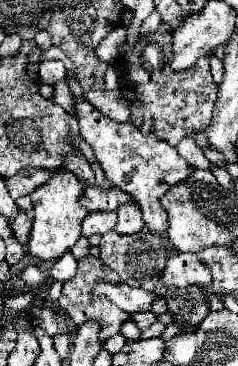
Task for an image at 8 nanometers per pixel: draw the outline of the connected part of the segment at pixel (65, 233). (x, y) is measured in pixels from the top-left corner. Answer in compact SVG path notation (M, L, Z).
M57 173L43 187L31 193L31 199L35 205L35 217L33 217L33 229L31 229L27 247L35 259L55 261L77 243L77 239L81 237L81 223L89 213L79 203L83 189L85 189L85 183L81 183L73 173Z

